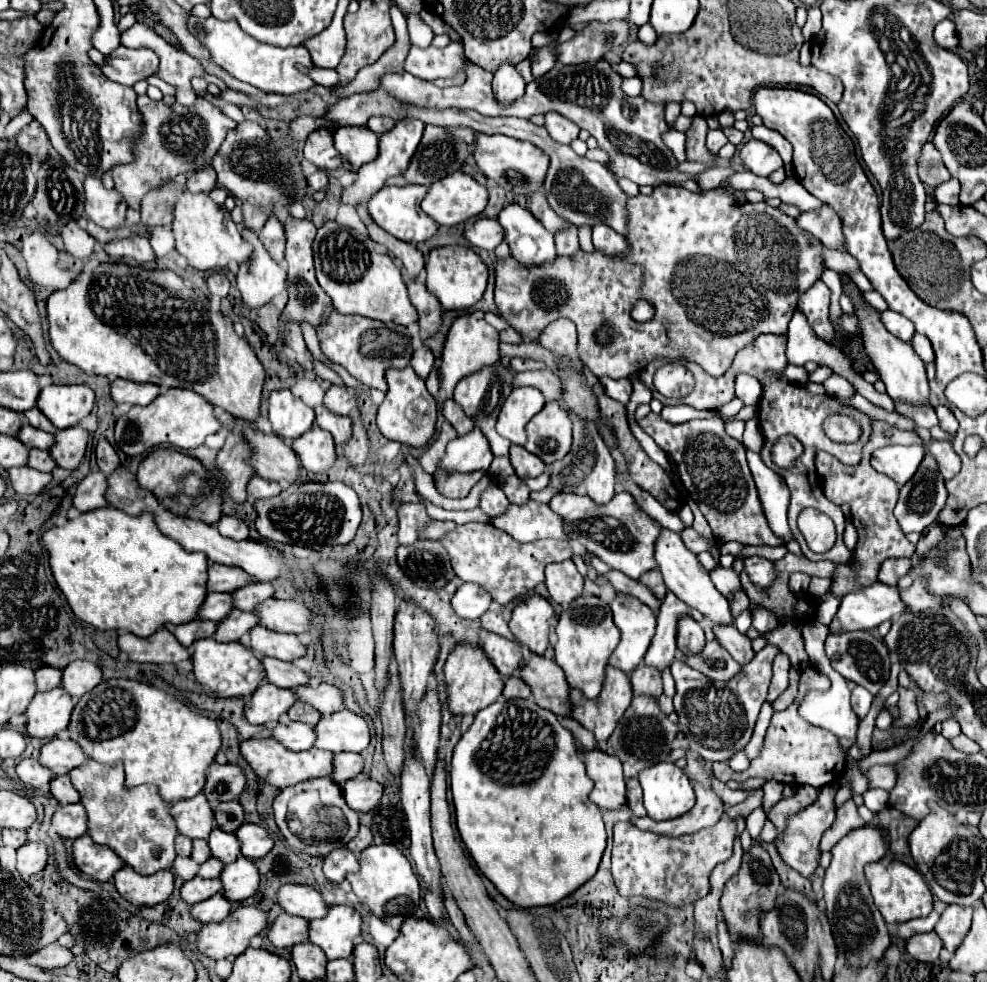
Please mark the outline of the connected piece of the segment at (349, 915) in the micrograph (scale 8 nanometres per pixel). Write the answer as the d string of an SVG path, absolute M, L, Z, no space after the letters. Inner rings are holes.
M329 906L327 916L309 922L309 940L319 946L329 960L349 958L355 948L355 938L361 932L361 916L351 906Z

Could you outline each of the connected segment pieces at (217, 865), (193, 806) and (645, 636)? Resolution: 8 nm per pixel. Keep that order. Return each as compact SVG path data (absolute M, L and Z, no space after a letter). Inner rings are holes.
M209 858L207 862L203 862L199 866L197 876L201 876L201 878L219 878L221 870L223 870L223 864L217 858Z
M203 794L175 802L171 806L171 816L175 818L179 834L187 838L209 838L209 832L215 826L213 810Z
M617 594L617 598L611 602L611 610L613 610L615 626L621 630L621 642L609 658L609 666L615 666L617 670L623 670L629 676L643 662L643 656L651 644L651 638L655 636L655 614L637 598L627 594Z

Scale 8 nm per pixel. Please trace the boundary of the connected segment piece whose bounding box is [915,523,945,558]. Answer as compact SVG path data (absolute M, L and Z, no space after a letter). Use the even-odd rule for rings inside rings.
M931 524L926 533L921 536L916 544L915 553L919 556L919 558L923 558L923 554L931 548L937 546L944 535L945 529L941 524Z

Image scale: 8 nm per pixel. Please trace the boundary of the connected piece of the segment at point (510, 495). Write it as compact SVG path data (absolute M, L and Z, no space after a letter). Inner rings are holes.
M516 474L507 477L502 483L501 488L505 492L510 503L522 505L529 499L530 491L525 484L523 484L522 479Z

